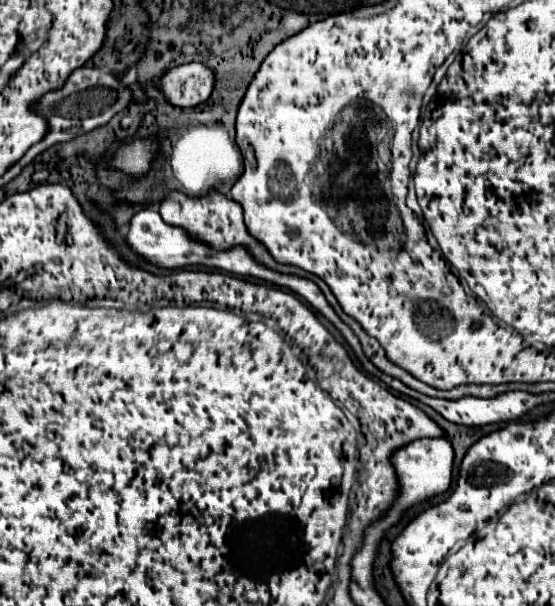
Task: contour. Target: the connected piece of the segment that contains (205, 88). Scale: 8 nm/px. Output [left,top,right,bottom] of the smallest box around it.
[160,62,212,108]

